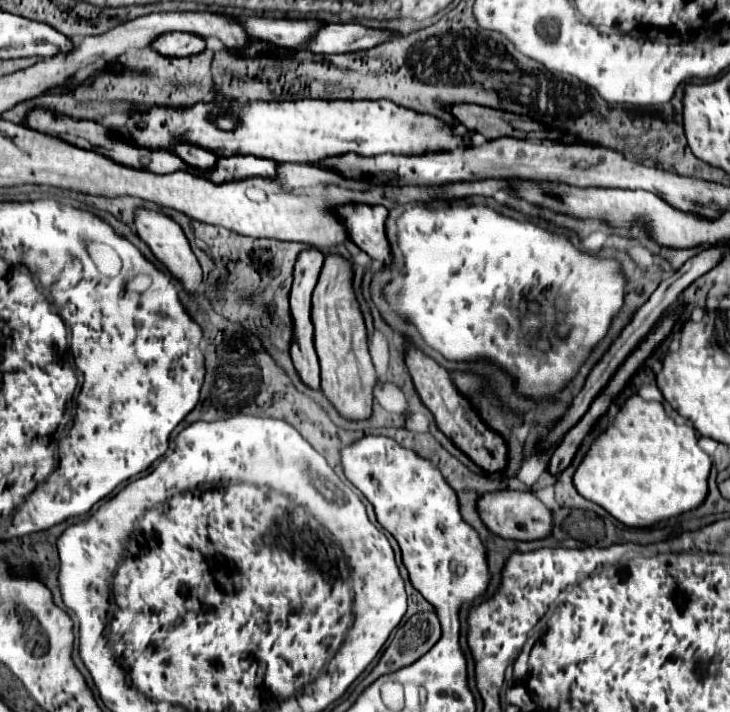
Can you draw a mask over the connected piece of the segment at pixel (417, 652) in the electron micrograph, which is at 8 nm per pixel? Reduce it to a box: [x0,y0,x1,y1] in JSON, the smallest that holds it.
[381,612,441,674]

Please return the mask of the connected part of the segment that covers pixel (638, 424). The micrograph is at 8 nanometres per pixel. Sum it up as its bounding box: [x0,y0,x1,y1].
[573,394,711,528]

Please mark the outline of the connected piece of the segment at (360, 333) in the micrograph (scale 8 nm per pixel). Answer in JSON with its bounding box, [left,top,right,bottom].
[311,254,377,420]

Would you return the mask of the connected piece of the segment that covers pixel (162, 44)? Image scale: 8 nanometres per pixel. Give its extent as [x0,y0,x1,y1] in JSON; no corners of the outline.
[153,32,205,56]

